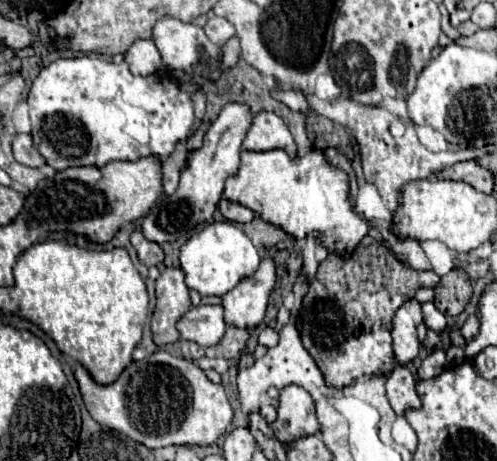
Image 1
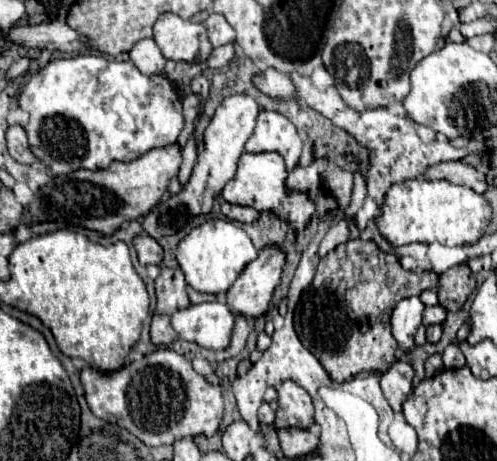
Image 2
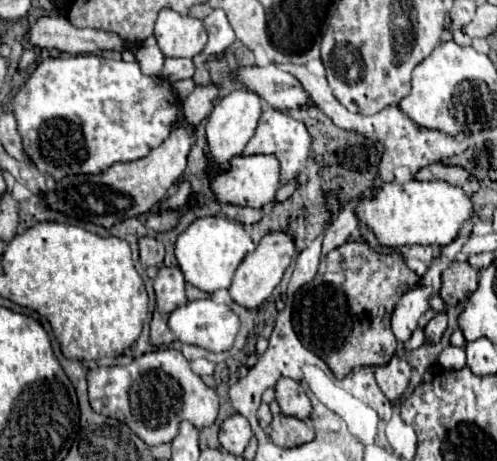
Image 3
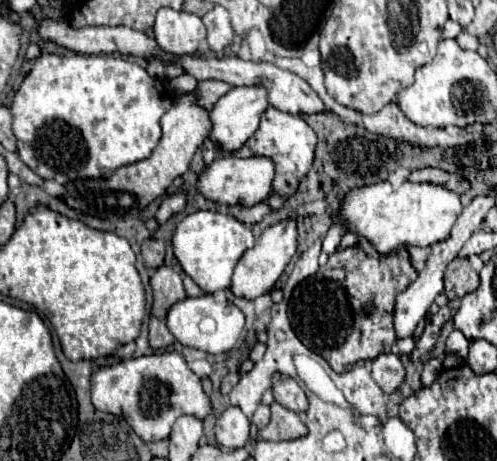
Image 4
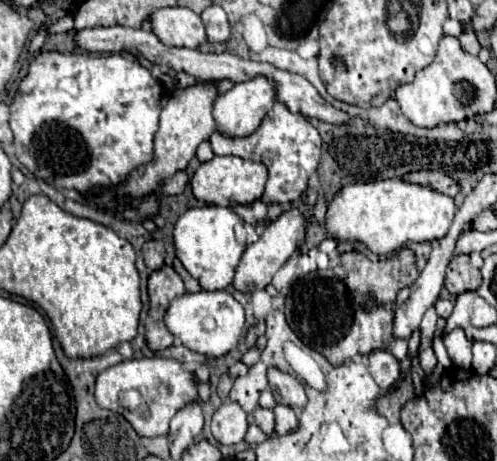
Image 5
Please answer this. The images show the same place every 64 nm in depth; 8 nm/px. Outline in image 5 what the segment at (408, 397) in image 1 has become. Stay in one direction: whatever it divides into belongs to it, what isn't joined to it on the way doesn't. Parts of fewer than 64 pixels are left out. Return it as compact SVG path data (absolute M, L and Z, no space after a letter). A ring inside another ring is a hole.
M376 350L368 354L368 370L380 390L388 390L400 376L398 360L388 350Z

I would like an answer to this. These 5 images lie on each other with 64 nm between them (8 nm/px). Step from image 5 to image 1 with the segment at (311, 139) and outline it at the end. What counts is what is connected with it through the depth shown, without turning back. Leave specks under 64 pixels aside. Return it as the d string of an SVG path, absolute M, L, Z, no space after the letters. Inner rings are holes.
M258 112L246 134L244 150L284 150L296 158L296 142L286 122L274 112Z

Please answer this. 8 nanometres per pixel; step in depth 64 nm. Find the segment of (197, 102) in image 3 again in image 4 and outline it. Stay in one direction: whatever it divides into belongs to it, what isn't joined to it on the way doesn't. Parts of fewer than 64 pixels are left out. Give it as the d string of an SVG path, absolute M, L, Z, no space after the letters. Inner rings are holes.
M204 80L198 84L196 88L196 96L198 96L198 104L206 110L210 110L214 106L214 102L224 96L232 86L228 82L220 82L220 80Z

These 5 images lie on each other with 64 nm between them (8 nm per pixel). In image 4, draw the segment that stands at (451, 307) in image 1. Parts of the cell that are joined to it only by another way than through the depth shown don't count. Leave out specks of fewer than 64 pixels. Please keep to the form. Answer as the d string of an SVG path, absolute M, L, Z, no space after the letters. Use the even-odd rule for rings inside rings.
M456 258L448 264L444 274L444 294L448 300L462 298L468 292L474 292L480 286L478 272L470 266L468 258Z

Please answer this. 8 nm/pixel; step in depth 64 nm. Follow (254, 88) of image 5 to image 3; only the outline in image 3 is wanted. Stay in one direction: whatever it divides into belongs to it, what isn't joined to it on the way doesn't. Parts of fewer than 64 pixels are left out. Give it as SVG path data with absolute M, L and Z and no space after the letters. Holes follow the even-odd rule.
M246 88L242 90L232 90L228 96L220 98L218 104L214 106L208 124L206 124L206 136L210 144L212 158L208 162L208 172L212 174L216 168L228 168L228 162L234 156L240 156L248 140L254 136L258 118L262 114L262 98L256 92L250 92Z

